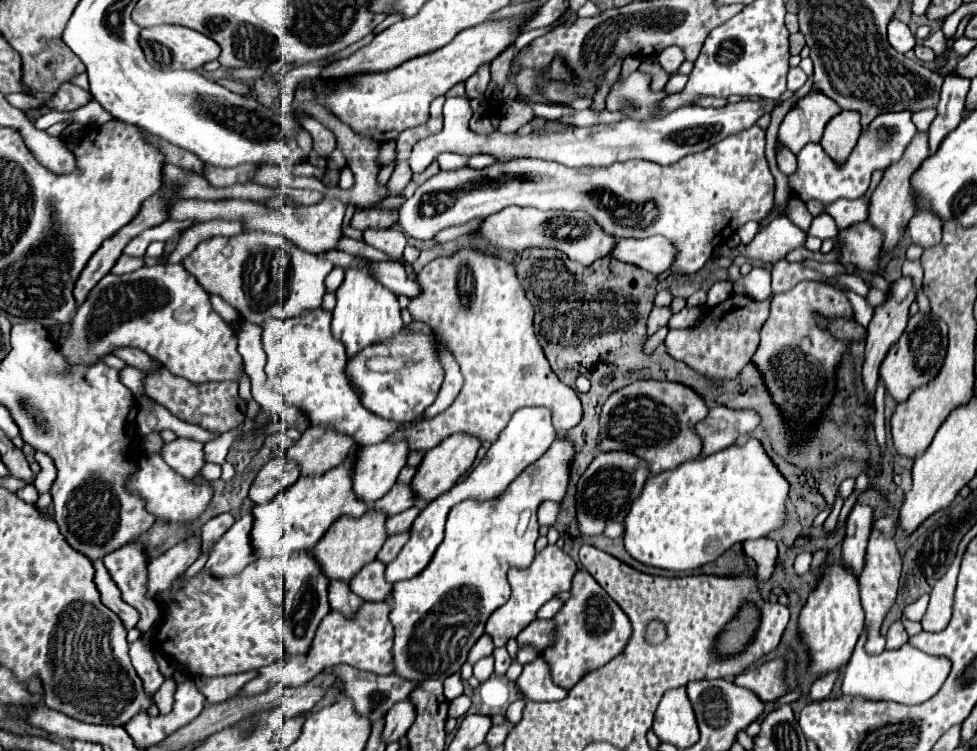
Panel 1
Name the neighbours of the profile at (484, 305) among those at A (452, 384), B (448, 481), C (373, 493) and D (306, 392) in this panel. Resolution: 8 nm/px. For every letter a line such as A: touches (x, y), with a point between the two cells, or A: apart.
A: touches (459, 390)
B: touches (451, 436)
C: touches (401, 440)
D: touches (398, 429)

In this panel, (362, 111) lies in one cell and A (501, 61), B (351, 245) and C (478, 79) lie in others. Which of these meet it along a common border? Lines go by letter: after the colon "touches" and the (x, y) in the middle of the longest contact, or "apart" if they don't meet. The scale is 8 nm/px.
A: touches (502, 52)
B: apart
C: touches (476, 71)

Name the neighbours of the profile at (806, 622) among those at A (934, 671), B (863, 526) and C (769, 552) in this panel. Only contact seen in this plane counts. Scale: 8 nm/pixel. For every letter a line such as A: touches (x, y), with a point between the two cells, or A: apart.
A: touches (854, 648)
B: touches (848, 567)
C: apart

